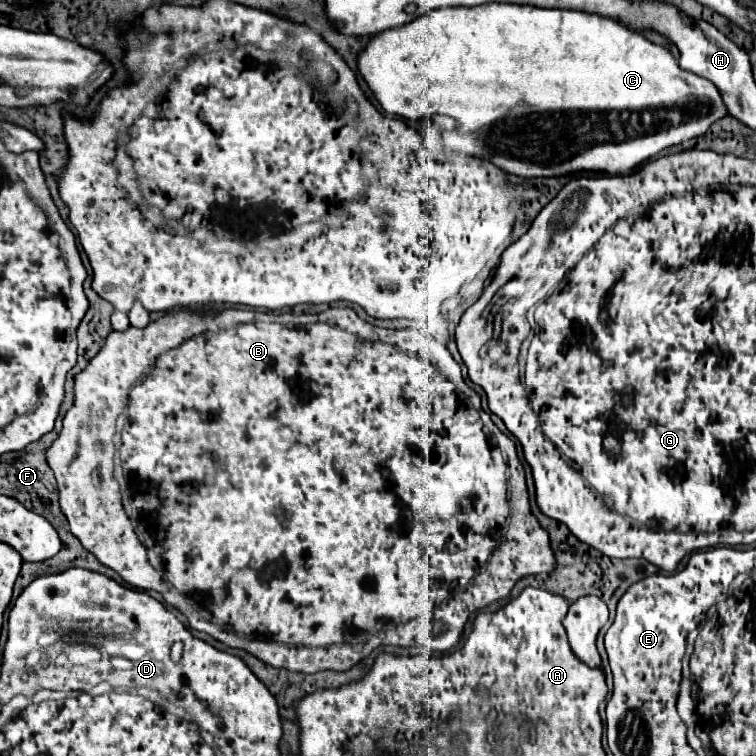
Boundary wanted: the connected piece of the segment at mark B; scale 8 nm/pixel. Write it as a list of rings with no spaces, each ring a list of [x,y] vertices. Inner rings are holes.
[[[226,308],[222,316],[200,316],[194,312],[180,310],[178,314],[166,314],[156,322],[150,322],[150,326],[146,326],[144,330],[130,326],[130,330],[124,330],[124,332],[110,332],[110,336],[106,338],[106,344],[104,344],[104,346],[110,346],[110,352],[104,354],[104,346],[102,346],[100,352],[90,360],[90,364],[76,376],[74,406],[66,412],[62,420],[64,428],[48,448],[46,460],[54,470],[58,490],[60,490],[60,508],[70,522],[70,532],[82,542],[82,546],[90,550],[102,564],[106,564],[116,574],[120,574],[126,584],[160,592],[168,604],[176,606],[188,618],[194,630],[206,632],[230,648],[246,650],[256,658],[260,658],[262,662],[276,668],[282,666],[294,672],[306,672],[306,674],[314,674],[320,670],[348,670],[354,664],[358,664],[362,658],[366,658],[374,648],[384,644],[392,644],[392,646],[420,644],[420,646],[444,652],[452,648],[460,638],[460,647],[455,646],[452,649],[458,650],[462,648],[466,638],[472,632],[476,618],[476,614],[472,612],[492,602],[495,603],[486,607],[486,611],[499,610],[512,600],[508,594],[514,588],[516,580],[528,574],[548,574],[554,570],[554,554],[550,548],[548,532],[540,526],[540,522],[530,512],[528,490],[526,490],[522,468],[512,466],[506,478],[508,464],[500,448],[496,446],[496,442],[484,432],[484,422],[480,418],[478,402],[472,400],[474,390],[464,384],[464,378],[460,378],[460,366],[452,360],[446,346],[436,342],[432,336],[424,336],[418,330],[378,328],[358,318],[356,312],[350,308],[330,308],[319,314],[299,315],[263,313],[247,308]],[[131,502],[136,520],[144,524],[144,528],[150,532],[152,538],[156,534],[156,542],[160,544],[160,548],[164,538],[164,556],[162,556],[164,570],[160,572],[154,570],[154,568],[161,569],[161,557],[155,549],[159,547],[155,546],[146,552],[146,546],[140,546],[142,542],[138,540],[134,524],[130,522],[127,514],[128,510],[132,509],[129,506]],[[158,518],[164,520],[164,524],[160,524]],[[396,572],[402,572],[400,580]],[[160,574],[172,588],[180,588],[180,592],[184,594],[168,588],[168,584],[160,580]],[[186,594],[198,600],[200,604],[204,596],[204,602],[210,602],[216,616],[204,616],[204,612],[200,612],[200,608],[196,608],[196,604],[192,604],[192,600],[188,600]]]

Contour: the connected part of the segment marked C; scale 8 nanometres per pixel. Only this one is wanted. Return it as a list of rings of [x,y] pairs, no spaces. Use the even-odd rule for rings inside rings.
[[[486,2],[478,6],[458,6],[458,8],[440,8],[432,10],[404,26],[384,30],[376,38],[368,42],[364,52],[358,56],[358,68],[368,86],[372,88],[374,96],[378,98],[380,106],[388,114],[396,114],[408,120],[428,120],[434,114],[448,114],[458,120],[458,128],[454,132],[446,134],[444,144],[450,150],[458,150],[462,154],[472,154],[480,156],[484,160],[490,160],[492,164],[524,176],[524,178],[546,178],[546,176],[562,176],[578,170],[600,170],[608,174],[626,174],[638,164],[646,162],[660,150],[668,146],[682,144],[690,138],[702,136],[712,122],[718,118],[726,116],[728,110],[714,88],[708,80],[684,72],[680,68],[678,60],[662,46],[652,44],[646,40],[642,34],[632,32],[624,28],[622,24],[602,18],[596,14],[586,14],[586,12],[576,12],[576,10],[564,10],[564,8],[542,8],[542,6],[532,6],[532,4],[508,4],[508,2]]]

